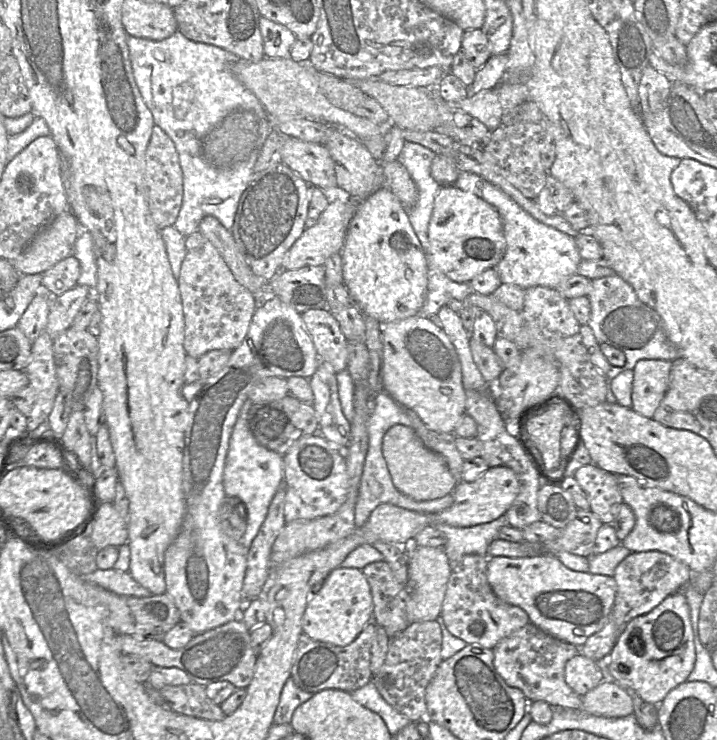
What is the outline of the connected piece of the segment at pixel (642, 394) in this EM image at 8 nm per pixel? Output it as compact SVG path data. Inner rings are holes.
M639 360L633 371L632 406L638 414L652 418L669 386L672 361Z

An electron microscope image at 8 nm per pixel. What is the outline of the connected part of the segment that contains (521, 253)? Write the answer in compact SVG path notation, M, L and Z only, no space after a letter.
M461 171L453 186L476 195L498 211L506 248L494 268L502 283L515 284L523 290L534 286L556 288L563 279L576 273L582 258L573 236L536 220L500 188L474 173Z

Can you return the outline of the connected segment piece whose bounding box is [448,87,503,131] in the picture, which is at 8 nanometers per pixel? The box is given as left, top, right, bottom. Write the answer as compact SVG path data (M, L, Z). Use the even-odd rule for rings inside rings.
M497 87L480 91L461 101L448 104L453 109L453 115L456 111L468 113L483 123L490 131L497 129L501 124L503 110L499 101Z

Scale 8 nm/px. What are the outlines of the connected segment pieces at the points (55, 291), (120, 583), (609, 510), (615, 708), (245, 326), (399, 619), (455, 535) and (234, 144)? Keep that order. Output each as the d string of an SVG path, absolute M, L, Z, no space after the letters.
M69 255L42 273L42 286L50 296L60 296L78 285L80 273L78 259Z
M97 569L94 573L81 576L85 581L96 584L97 586L118 595L132 597L149 597L152 593L142 587L129 572L115 570Z
M594 463L575 471L574 479L578 482L593 512L604 525L612 523L618 515L623 502L616 474L607 472Z
M608 678L581 698L581 710L587 714L617 718L633 713L631 697L622 687Z
M206 241L200 248L187 251L177 279L185 320L184 349L187 356L199 359L212 350L234 350L245 339L259 302L234 277L217 249Z
M385 561L370 563L362 572L371 589L372 621L392 639L409 625L406 617L407 588L396 580Z
M505 514L498 519L472 527L455 527L447 524L436 525L446 539L443 547L450 566L458 564L468 554L487 556L491 543L499 539L500 529L507 525Z
M176 31L170 37L161 41L152 41L133 36L127 37L133 76L140 94L151 111L154 125L159 126L173 141L179 155L179 163L183 173L183 201L179 214L174 223L175 228L184 236L198 231L200 221L206 216L214 216L225 229L231 230L237 211L238 203L244 190L248 187L254 172L254 166L260 154L262 146L273 129L262 104L256 96L248 90L231 72L231 65L237 58L231 52L217 46L194 42L186 38L181 32Z

